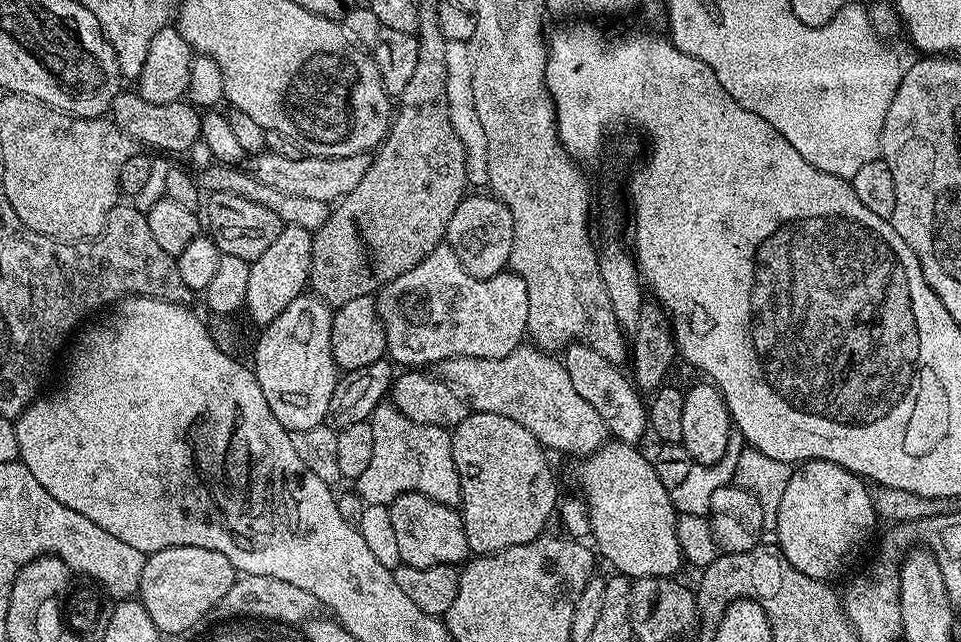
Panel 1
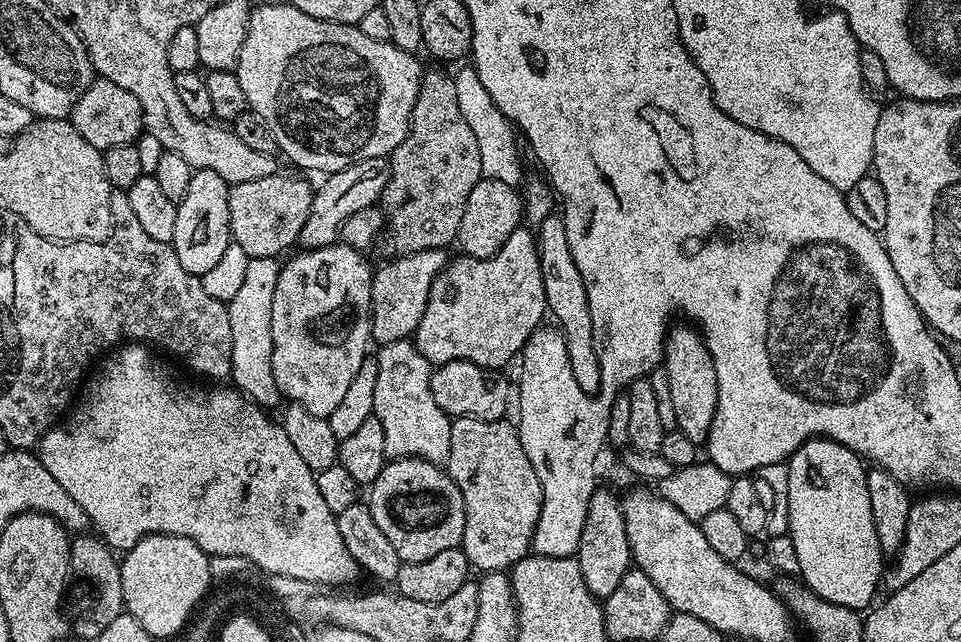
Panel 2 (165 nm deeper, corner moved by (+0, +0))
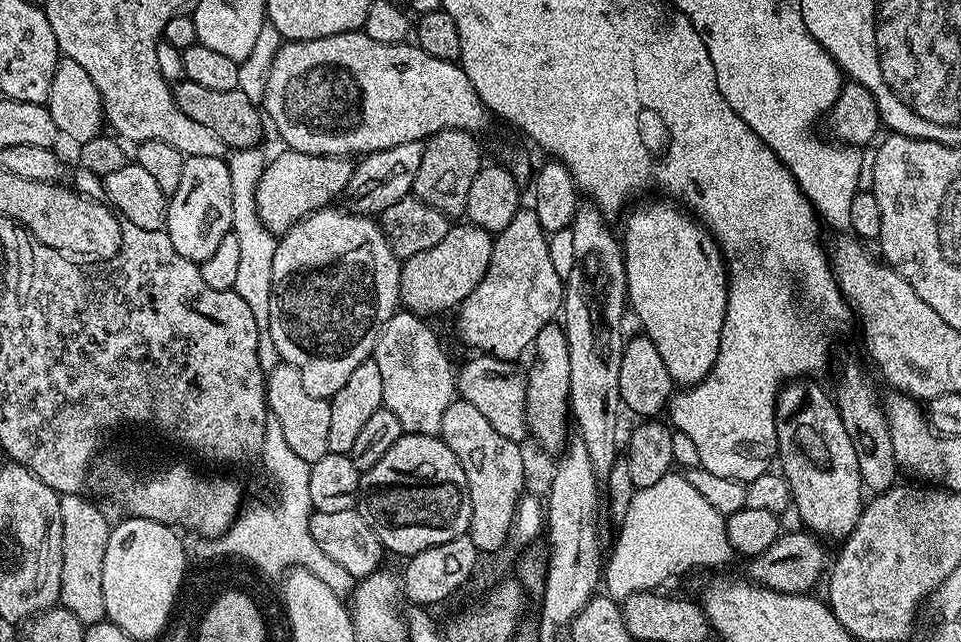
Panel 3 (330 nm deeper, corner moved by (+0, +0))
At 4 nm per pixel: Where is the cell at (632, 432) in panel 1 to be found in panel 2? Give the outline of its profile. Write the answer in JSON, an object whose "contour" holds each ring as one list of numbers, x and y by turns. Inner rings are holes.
{"contour":[[563,215,547,216,538,225,538,247,548,312,556,315,555,323,565,338,566,349,570,354,571,369,574,370,579,386,582,390,595,394,602,385,600,356,596,352,594,326,590,318,590,302,586,298,586,286,582,282,582,274,578,274,578,266,574,266,570,245,566,243,566,226]]}

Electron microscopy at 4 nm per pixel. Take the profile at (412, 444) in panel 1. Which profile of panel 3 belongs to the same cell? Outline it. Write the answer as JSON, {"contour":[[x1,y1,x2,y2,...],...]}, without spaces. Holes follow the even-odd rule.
{"contour":[[397,310,384,323,371,359,375,360,378,371,382,373,383,407,397,416,405,433,435,436,442,426,446,406,457,399,458,393,454,364,452,368,428,322,415,312]]}

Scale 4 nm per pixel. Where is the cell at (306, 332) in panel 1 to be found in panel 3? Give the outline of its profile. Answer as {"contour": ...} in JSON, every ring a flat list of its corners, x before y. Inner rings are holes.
{"contour":[[340,206,319,208,277,239,267,329,281,361,294,366,306,391,323,400,338,394,353,370,370,359,384,323,400,304,401,261,392,252,379,223,371,215,343,212,336,207]]}

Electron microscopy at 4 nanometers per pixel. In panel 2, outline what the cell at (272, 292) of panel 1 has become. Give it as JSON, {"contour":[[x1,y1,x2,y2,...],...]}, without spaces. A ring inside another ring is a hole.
{"contour":[[385,157,366,158,362,162,354,162,342,170,325,175,324,180,313,191,310,218,306,218,306,226,302,226,298,241,301,249,325,248,340,240,340,230,352,214,366,207,375,205,380,195,386,190,386,182,390,178,391,163]]}

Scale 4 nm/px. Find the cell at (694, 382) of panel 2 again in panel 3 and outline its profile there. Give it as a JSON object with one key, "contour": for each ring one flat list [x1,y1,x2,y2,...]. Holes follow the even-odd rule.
{"contour":[[660,200,644,208,634,209,624,224,622,247,628,283,626,304,631,315,633,312,640,319,640,324,644,327,641,328,643,335,648,336,654,346,658,346,658,354,666,365,666,370,670,370,673,385,691,386,701,384,706,374,710,374,720,353,730,277,720,245,711,232,683,207]]}

